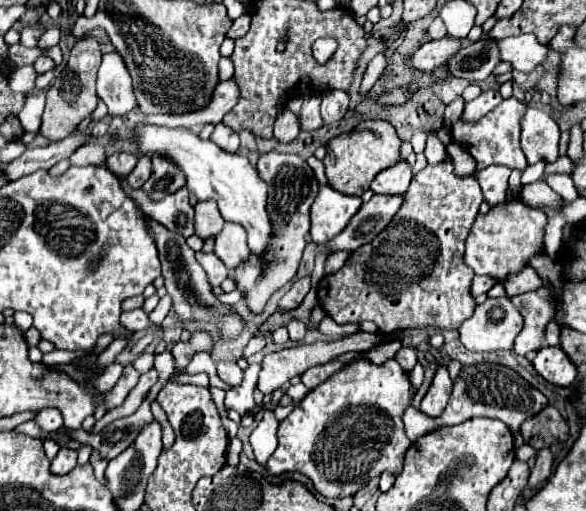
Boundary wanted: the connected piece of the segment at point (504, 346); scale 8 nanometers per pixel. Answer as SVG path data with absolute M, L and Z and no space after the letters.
M487 298L483 304L479 304L471 318L467 318L461 328L461 344L471 352L499 352L499 350L511 350L515 336L523 328L523 316L519 310L509 302L509 298Z

